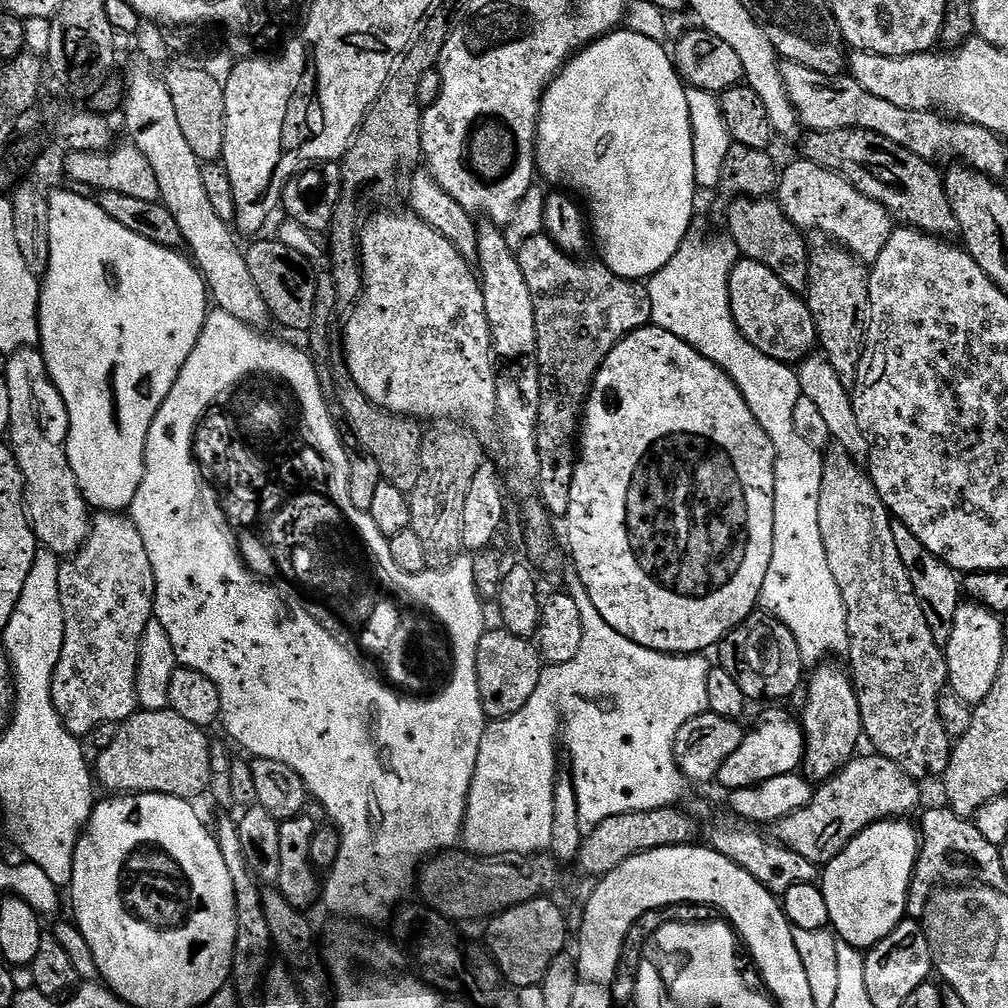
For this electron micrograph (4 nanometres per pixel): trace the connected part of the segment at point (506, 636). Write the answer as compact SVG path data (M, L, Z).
M497 626L493 632L492 629L485 631L482 642L478 642L478 690L482 698L485 717L499 718L522 710L522 706L526 706L526 702L530 702L530 694L534 694L534 690L538 690L541 671L540 649L531 639L515 636L513 632L503 626Z

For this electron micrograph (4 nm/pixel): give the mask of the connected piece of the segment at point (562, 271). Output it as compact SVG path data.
M547 234L541 236L532 236L524 245L519 245L518 255L520 257L520 265L522 266L522 274L526 274L526 286L530 286L530 294L534 298L534 310L536 311L536 321L538 322L538 346L536 347L536 361L540 367L540 385L542 386L542 398L538 406L538 426L536 427L536 437L538 438L538 462L540 463L540 478L538 481L538 492L541 492L543 503L549 509L555 510L556 507L567 505L568 491L572 485L572 475L576 469L578 459L578 433L582 428L582 417L584 414L584 405L588 403L588 392L592 388L594 378L598 374L598 370L602 366L602 362L610 354L610 350L614 350L614 346L618 346L618 342L622 342L624 336L629 336L634 330L645 327L652 319L652 307L650 306L650 298L648 297L648 289L641 281L627 280L618 274L614 274L603 262L595 262L596 264L583 264L580 258L575 255L566 253L552 241L552 237Z

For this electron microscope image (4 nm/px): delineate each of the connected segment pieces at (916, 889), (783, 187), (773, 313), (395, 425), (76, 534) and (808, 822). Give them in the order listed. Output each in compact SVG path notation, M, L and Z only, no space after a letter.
M950 806L943 807L932 808L924 816L920 857L912 876L912 890L908 902L908 911L912 914L923 913L932 893L945 882L971 881L972 872L977 872L981 881L988 882L1002 868L1000 848L988 841L986 834L982 834L982 830L976 825L975 819L960 816Z
M797 158L788 169L781 171L778 199L797 228L817 228L832 239L829 241L839 242L861 262L874 262L886 250L886 242L890 242L894 227L892 213L879 200L855 188L846 177L809 160Z
M747 258L737 260L728 276L728 289L736 325L754 347L762 350L762 354L792 366L817 347L816 323L812 311L808 309L807 299L790 290L790 286L786 286L786 282L782 282L774 270L762 266L762 262Z
M343 358L331 361L332 377L336 387L334 399L340 403L342 416L348 419L354 435L360 439L360 444L367 455L373 456L380 467L380 475L387 483L398 486L398 490L411 494L418 482L420 463L422 462L422 442L425 429L421 421L410 416L397 416L379 408L354 382L348 369L348 363Z
M39 347L23 348L7 357L8 365L2 368L6 378L6 386L10 390L10 426L7 435L12 436L10 447L16 461L24 474L24 503L32 522L32 529L37 541L47 551L61 558L71 558L79 552L86 542L90 531L90 509L84 501L84 495L78 490L78 478L74 478L74 470L70 470L68 461L68 411L66 402L62 402L62 394L54 386L50 374L46 370L46 362Z
M857 755L840 769L831 780L825 780L812 793L812 801L802 810L784 816L778 821L779 841L795 849L817 866L827 865L862 830L880 820L905 817L920 804L920 788L914 777L886 756Z

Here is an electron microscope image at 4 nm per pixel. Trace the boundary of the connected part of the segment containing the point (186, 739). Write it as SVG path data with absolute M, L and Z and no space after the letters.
M168 708L145 712L137 710L117 727L110 746L99 749L100 761L94 764L94 776L116 794L131 794L134 792L158 792L167 796L183 796L193 798L209 791L210 788L210 739L205 729L194 726L182 714Z

